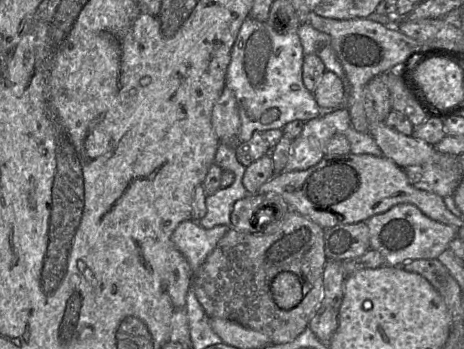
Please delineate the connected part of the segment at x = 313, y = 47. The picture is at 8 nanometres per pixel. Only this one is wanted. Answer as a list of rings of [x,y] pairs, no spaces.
[[[307,22],[300,24],[297,33],[303,47],[304,55],[317,55],[324,63],[326,71],[335,73],[345,85],[347,85],[348,94],[346,75],[333,48],[331,47],[331,37],[326,33],[318,31]]]

